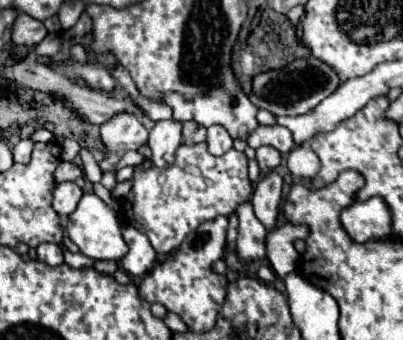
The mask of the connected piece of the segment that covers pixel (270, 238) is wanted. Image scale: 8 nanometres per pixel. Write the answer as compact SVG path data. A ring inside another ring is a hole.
M285 223L283 227L277 227L267 233L267 259L279 277L291 273L291 247L295 239L307 239L307 237L309 227L293 223Z

